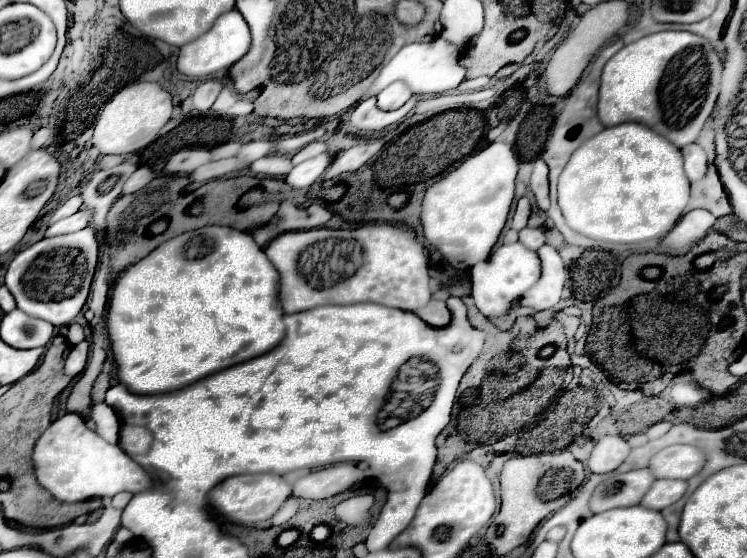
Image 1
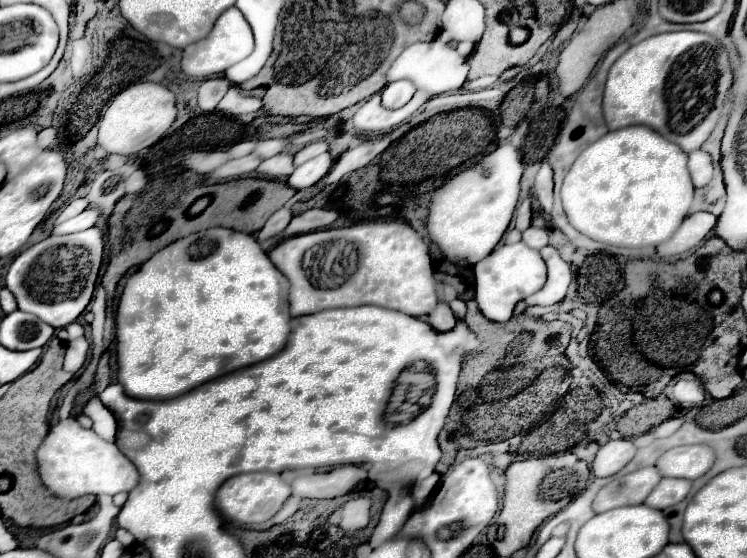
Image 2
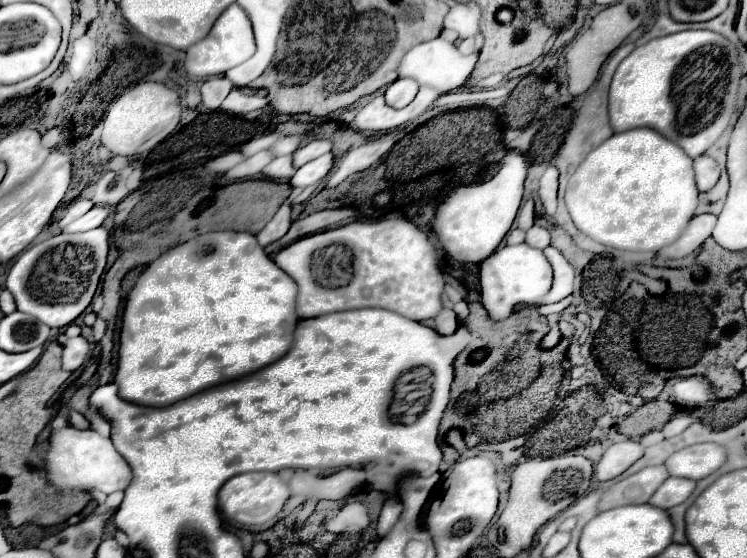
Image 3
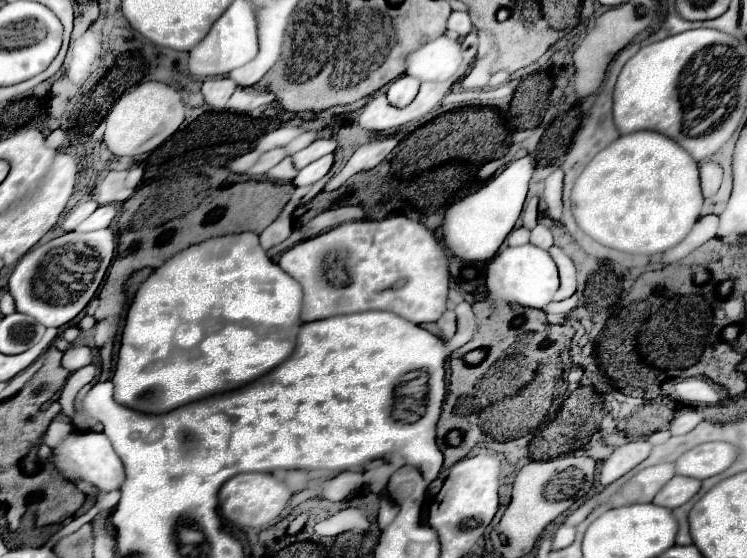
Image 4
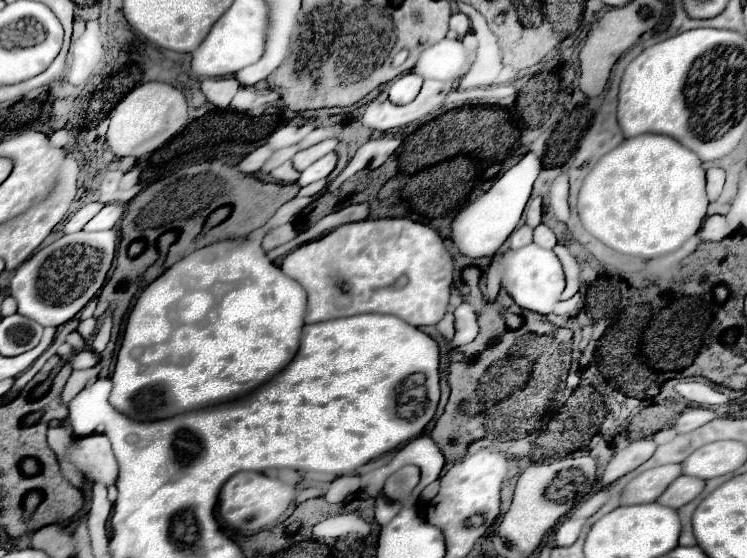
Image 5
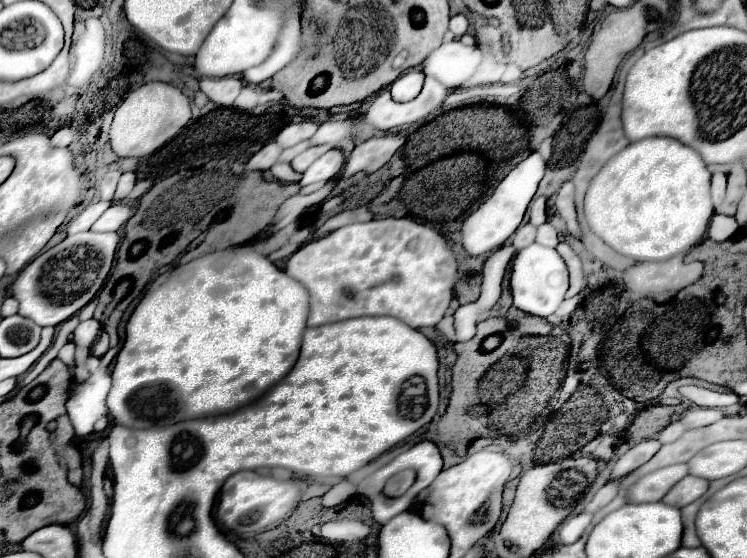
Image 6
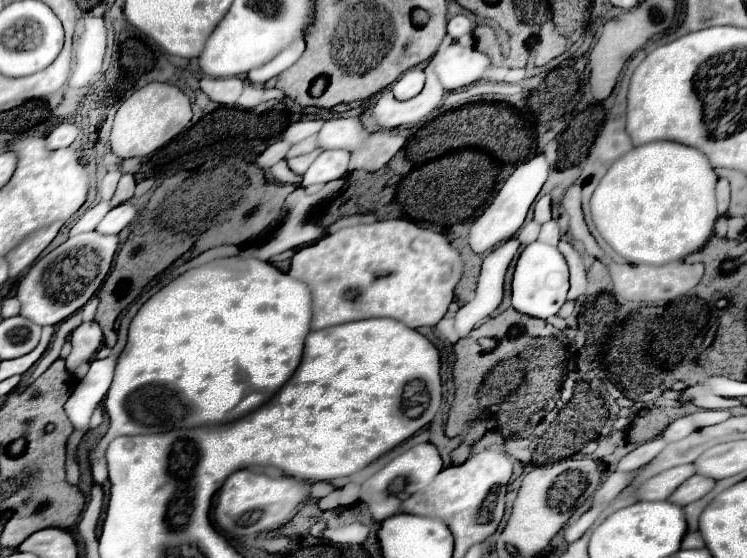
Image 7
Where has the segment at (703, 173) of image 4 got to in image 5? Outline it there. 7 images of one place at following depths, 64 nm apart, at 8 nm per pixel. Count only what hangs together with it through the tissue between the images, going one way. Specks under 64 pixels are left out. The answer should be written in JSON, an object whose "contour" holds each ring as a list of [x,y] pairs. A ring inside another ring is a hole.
{"contour":[[[708,168],[706,170],[706,192],[708,198],[714,202],[724,186],[724,170],[722,168]]]}

